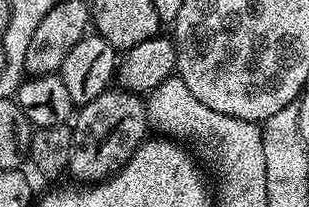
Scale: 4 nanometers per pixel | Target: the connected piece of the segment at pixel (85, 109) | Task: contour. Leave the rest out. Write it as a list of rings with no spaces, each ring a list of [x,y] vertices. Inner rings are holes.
[[[109,88],[75,111],[71,128],[72,151],[68,153],[67,173],[73,174],[77,183],[95,184],[117,174],[146,141],[150,130],[148,108],[141,95],[123,88]]]

